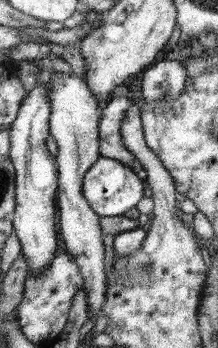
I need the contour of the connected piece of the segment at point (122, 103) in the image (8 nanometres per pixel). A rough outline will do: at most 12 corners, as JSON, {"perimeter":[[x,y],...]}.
{"perimeter":[[123,95],[103,107],[100,155],[130,166],[146,178],[141,162],[125,147],[121,125],[133,101]]}

